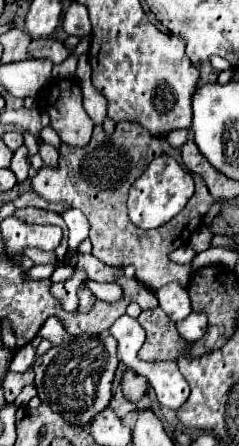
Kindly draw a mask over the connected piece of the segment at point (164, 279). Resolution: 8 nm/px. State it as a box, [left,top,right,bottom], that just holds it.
[32,123,214,291]

